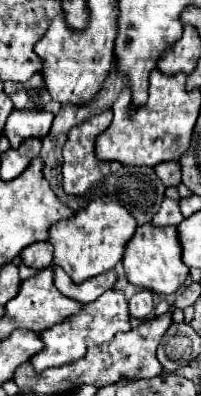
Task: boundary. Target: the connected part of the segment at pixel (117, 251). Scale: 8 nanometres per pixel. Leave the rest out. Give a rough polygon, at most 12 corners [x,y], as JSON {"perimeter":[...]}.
{"perimeter":[[97,197],[49,229],[73,283],[111,271],[133,215]]}

